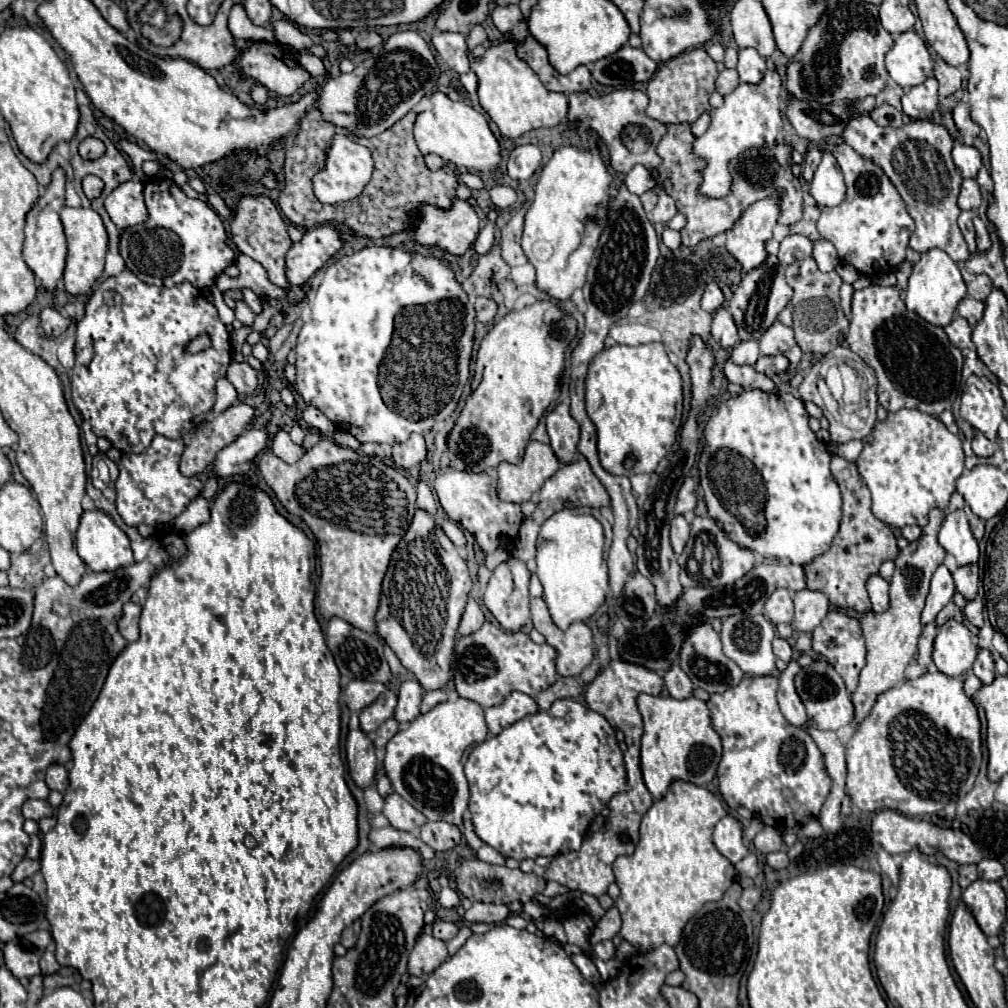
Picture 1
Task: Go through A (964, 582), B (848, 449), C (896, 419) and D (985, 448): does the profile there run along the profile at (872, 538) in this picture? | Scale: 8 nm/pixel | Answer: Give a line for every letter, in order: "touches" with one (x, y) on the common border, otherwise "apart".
A: apart
B: touches (843, 457)
C: touches (870, 499)
D: apart

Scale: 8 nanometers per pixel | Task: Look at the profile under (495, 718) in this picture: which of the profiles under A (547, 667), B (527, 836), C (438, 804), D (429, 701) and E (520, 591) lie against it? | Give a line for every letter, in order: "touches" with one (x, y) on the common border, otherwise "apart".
A: touches (508, 696)
B: touches (513, 723)
C: touches (485, 723)
D: apart
E: apart

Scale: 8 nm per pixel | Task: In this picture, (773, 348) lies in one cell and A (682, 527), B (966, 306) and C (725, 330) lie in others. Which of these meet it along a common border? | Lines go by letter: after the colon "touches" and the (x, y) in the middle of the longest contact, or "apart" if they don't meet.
A: apart
B: apart
C: apart

